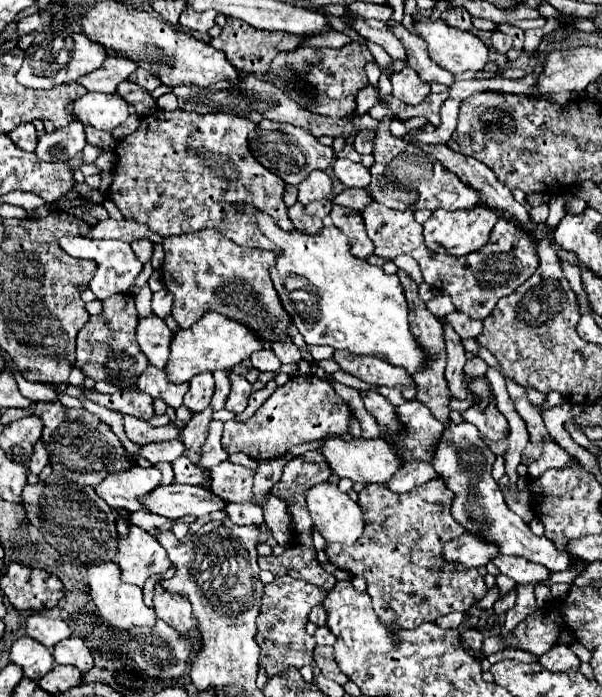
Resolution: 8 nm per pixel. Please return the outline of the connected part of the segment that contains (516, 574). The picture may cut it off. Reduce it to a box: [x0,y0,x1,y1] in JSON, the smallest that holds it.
[493,555,551,585]

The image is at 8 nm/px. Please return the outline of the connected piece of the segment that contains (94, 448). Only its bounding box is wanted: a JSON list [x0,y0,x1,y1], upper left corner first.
[35,401,135,485]

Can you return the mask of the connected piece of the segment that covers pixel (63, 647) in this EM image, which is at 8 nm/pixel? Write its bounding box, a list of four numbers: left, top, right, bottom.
[53,637,93,673]

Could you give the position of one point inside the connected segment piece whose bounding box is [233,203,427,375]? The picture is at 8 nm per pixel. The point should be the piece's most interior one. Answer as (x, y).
(335, 299)

